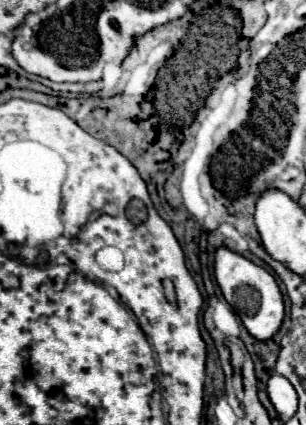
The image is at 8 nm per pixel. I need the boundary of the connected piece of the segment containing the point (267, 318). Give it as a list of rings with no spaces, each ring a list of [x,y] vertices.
[[[220,246],[216,250],[216,264],[214,264],[214,276],[222,288],[222,294],[226,302],[238,312],[242,324],[256,340],[270,340],[284,319],[284,300],[282,292],[278,288],[276,278],[262,266],[254,264],[252,260],[244,258],[238,252],[228,250],[226,246]]]

